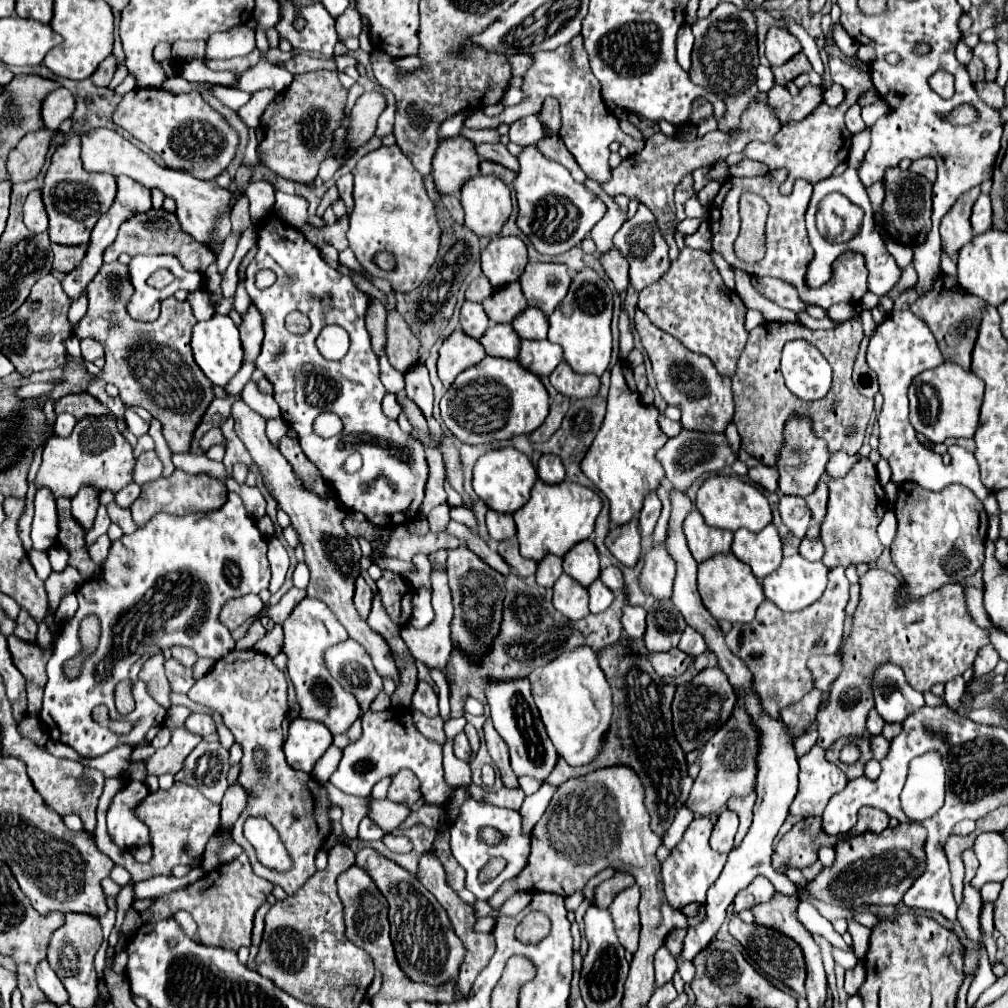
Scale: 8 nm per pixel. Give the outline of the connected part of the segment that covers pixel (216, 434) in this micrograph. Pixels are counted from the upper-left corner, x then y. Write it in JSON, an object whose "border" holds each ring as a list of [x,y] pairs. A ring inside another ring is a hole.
{"border":[[[212,428],[212,430],[208,430],[208,432],[200,438],[200,448],[206,452],[212,444],[220,444],[220,442],[224,442],[222,430],[220,430],[220,428]]]}

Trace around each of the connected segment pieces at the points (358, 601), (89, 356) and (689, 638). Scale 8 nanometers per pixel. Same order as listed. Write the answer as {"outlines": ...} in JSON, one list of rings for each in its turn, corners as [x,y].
{"outlines":[[[[362,576],[356,578],[354,604],[356,604],[356,610],[360,612],[360,616],[366,620],[368,614],[370,614],[370,608],[372,608],[372,590],[370,590],[370,586],[364,582]]],[[[90,338],[80,340],[80,346],[82,346],[82,358],[88,362],[94,362],[94,360],[104,356],[104,348],[96,340],[90,340]]],[[[688,626],[688,628],[684,630],[684,634],[682,634],[682,638],[680,638],[678,648],[680,648],[682,652],[686,652],[688,656],[696,658],[696,656],[700,656],[700,654],[706,650],[706,642],[702,640],[702,634],[698,634],[694,628]]]]}

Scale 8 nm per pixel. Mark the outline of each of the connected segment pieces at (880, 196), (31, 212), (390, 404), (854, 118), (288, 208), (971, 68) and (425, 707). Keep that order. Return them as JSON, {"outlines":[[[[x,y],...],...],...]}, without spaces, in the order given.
{"outlines":[[[[884,181],[878,182],[872,185],[869,188],[869,198],[872,204],[872,208],[874,210],[874,219],[876,216],[876,212],[881,208],[883,200],[885,198],[885,188],[884,188]]],[[[34,190],[28,194],[24,204],[24,224],[30,232],[42,232],[48,230],[48,214],[42,202],[42,192]]],[[[386,392],[384,400],[382,400],[382,408],[384,408],[384,414],[388,418],[398,418],[398,414],[402,410],[400,404],[398,404],[398,400],[396,400],[396,394],[392,394],[392,392]]],[[[854,104],[854,106],[850,106],[848,108],[848,112],[846,112],[846,118],[844,118],[844,122],[846,122],[846,128],[850,130],[850,134],[854,134],[856,132],[856,126],[864,126],[864,122],[862,122],[862,116],[860,116],[860,106],[858,104]]],[[[276,192],[276,206],[274,206],[274,212],[284,218],[286,222],[290,222],[292,226],[302,226],[304,224],[304,214],[308,208],[308,202],[300,196],[290,196],[290,194],[284,194],[284,192]]],[[[972,58],[972,62],[966,66],[968,68],[968,74],[970,74],[970,78],[972,78],[972,82],[980,82],[980,80],[984,80],[984,62],[980,60],[980,58]]],[[[424,680],[418,682],[418,688],[416,688],[414,696],[412,696],[412,706],[428,717],[439,714],[438,696],[436,696],[436,692],[428,682],[424,682]]]]}

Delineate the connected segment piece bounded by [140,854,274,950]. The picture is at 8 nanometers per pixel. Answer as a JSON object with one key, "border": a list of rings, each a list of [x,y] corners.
{"border":[[[240,854],[236,860],[216,866],[212,872],[208,872],[196,884],[190,884],[184,890],[172,892],[168,896],[156,900],[150,908],[146,908],[140,914],[140,918],[142,918],[142,922],[158,922],[158,920],[168,918],[176,910],[186,910],[192,914],[192,918],[198,924],[198,936],[200,936],[202,944],[238,950],[242,946],[250,946],[254,912],[260,908],[260,904],[272,892],[272,888],[274,886],[268,880],[262,880],[260,876],[256,876],[252,872],[248,856]]]}

